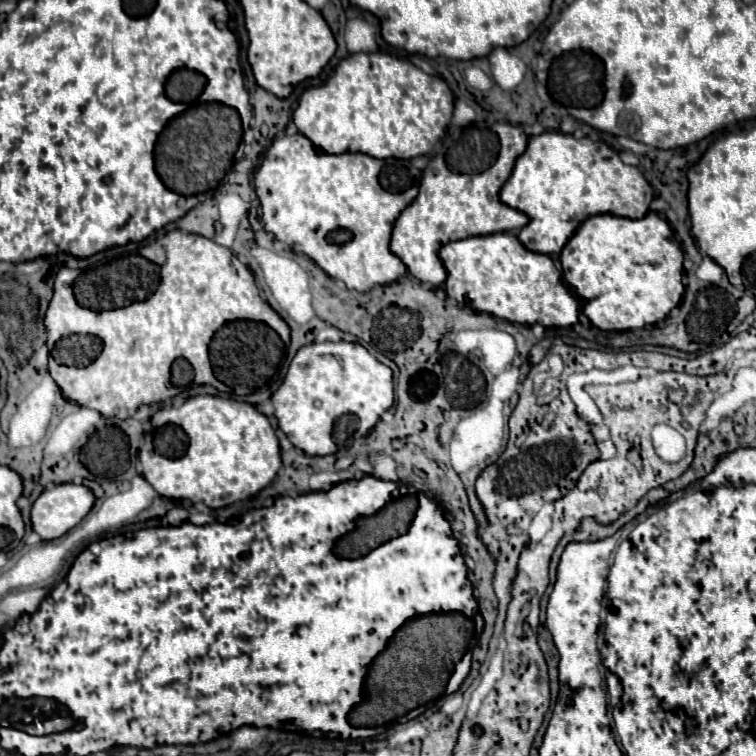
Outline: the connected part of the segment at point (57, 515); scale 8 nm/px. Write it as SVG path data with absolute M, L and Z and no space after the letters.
M54 485L34 501L30 511L32 529L44 539L58 539L76 527L92 509L94 493L84 485Z

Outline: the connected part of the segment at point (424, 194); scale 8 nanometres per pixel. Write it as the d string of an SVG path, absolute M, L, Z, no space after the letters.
M494 123L494 125L468 125L468 127L450 127L448 133L434 145L430 163L422 171L420 193L418 197L400 213L394 223L390 251L400 257L406 265L408 273L416 277L420 283L428 283L432 287L440 287L446 279L446 271L442 271L442 261L438 251L442 245L450 241L460 241L476 235L492 235L492 233L514 233L528 223L528 217L508 205L504 205L498 197L500 187L510 177L514 169L514 161L526 149L528 135L522 127L510 123Z

